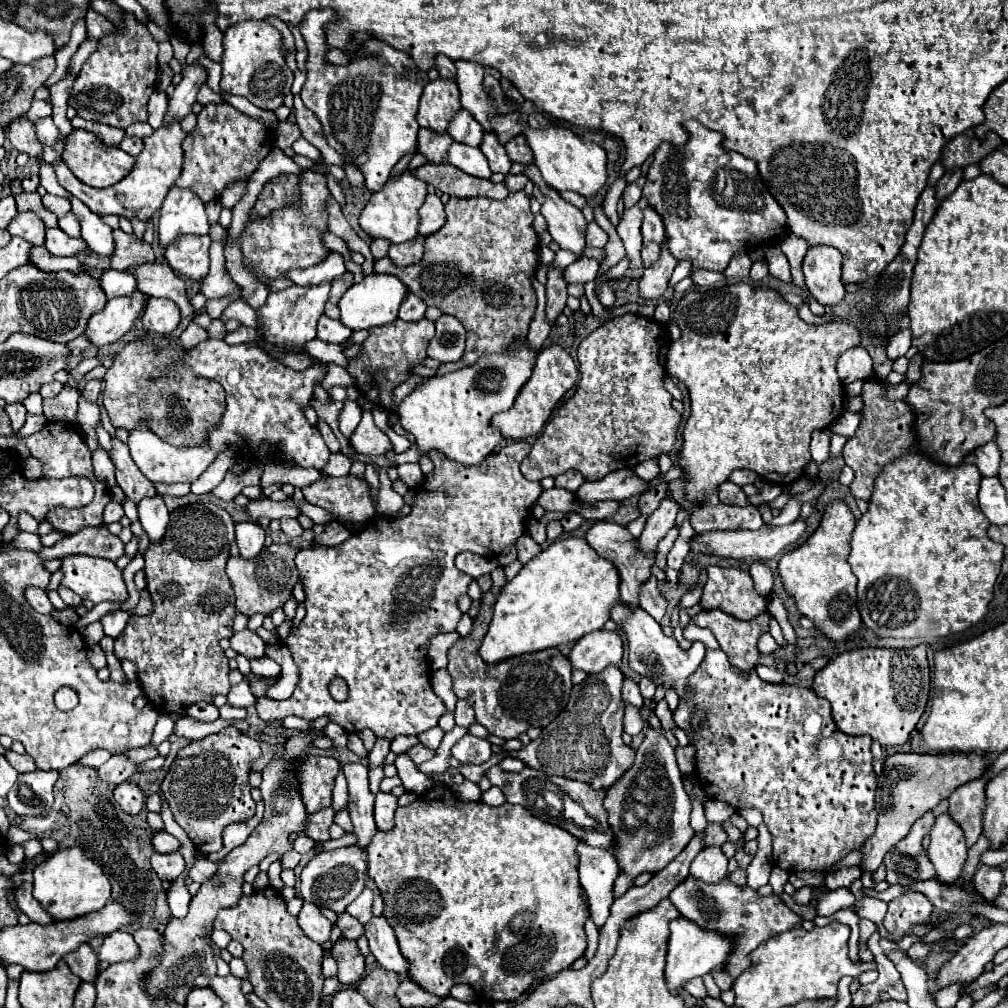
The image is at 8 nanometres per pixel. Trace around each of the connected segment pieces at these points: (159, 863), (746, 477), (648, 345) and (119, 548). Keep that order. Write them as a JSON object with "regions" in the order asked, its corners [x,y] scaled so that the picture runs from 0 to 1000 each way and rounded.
{"regions":[[[[153,846],[153,848],[151,848],[151,860],[153,860],[155,868],[157,868],[161,874],[173,874],[173,872],[179,870],[181,864],[183,864],[183,852],[181,852],[179,846],[173,846],[173,848]]],[[[729,466],[725,469],[723,476],[729,479],[730,481],[737,483],[741,480],[746,480],[752,471],[744,466]]],[[[631,311],[607,314],[591,328],[581,332],[573,342],[573,386],[554,406],[552,414],[548,414],[538,432],[530,438],[528,447],[516,461],[518,471],[526,477],[536,477],[540,473],[554,473],[563,465],[571,465],[579,471],[581,477],[593,477],[607,467],[619,463],[629,465],[637,457],[653,455],[657,449],[665,449],[669,445],[671,430],[675,424],[675,412],[667,406],[667,392],[659,386],[663,346],[663,326],[653,322],[653,318]]],[[[87,523],[83,525],[83,529],[65,531],[58,541],[50,543],[48,553],[58,555],[63,551],[75,551],[75,549],[97,551],[97,553],[115,557],[123,549],[123,539],[115,531],[107,529],[107,525],[103,523]]]]}

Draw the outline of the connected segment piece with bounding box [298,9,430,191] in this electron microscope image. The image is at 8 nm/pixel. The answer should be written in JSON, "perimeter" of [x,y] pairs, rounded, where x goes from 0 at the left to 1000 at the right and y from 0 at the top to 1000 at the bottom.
{"perimeter":[[[317,9],[308,11],[298,23],[298,33],[306,47],[304,61],[304,82],[300,86],[300,100],[321,126],[325,142],[339,154],[343,162],[353,164],[361,176],[367,189],[375,189],[387,176],[387,168],[397,156],[411,152],[415,124],[413,108],[419,88],[427,80],[423,70],[415,68],[411,61],[401,51],[389,47],[389,63],[379,57],[357,57],[343,64],[325,64],[321,57],[325,53],[321,25],[331,21],[331,11]]]}

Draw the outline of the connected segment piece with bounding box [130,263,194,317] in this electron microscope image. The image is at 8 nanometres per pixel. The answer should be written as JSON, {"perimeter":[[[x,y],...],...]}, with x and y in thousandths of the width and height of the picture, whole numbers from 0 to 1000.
{"perimeter":[[[143,261],[141,265],[131,265],[129,271],[135,273],[141,291],[171,297],[179,305],[181,314],[188,314],[192,311],[192,305],[185,293],[183,279],[167,263]]]}

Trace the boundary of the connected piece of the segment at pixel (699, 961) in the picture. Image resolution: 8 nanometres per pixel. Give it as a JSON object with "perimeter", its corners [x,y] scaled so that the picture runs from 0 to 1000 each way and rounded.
{"perimeter":[[[669,912],[665,914],[665,934],[663,934],[663,953],[661,953],[661,977],[667,985],[677,981],[685,971],[696,969],[704,965],[708,959],[716,957],[720,947],[724,947],[726,936],[718,932],[718,928],[712,928],[708,924],[698,924],[690,916],[685,916],[683,912]]]}

